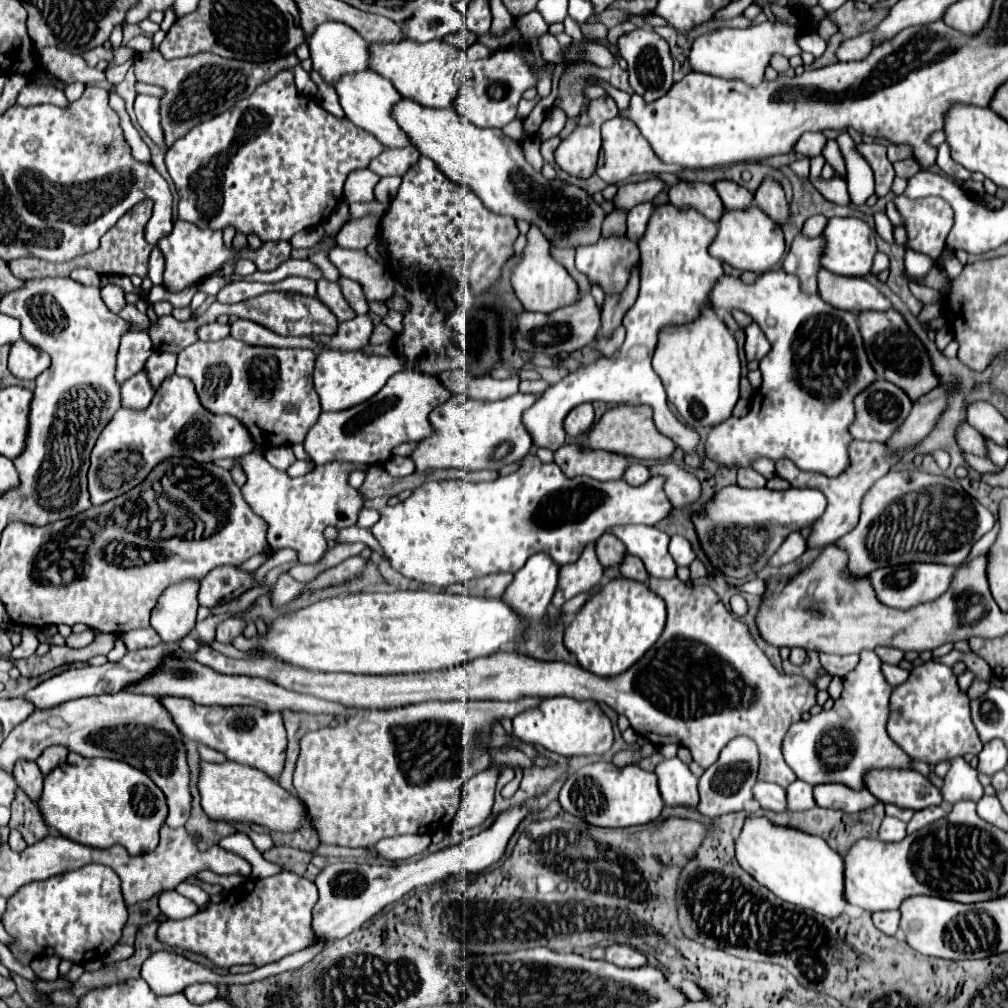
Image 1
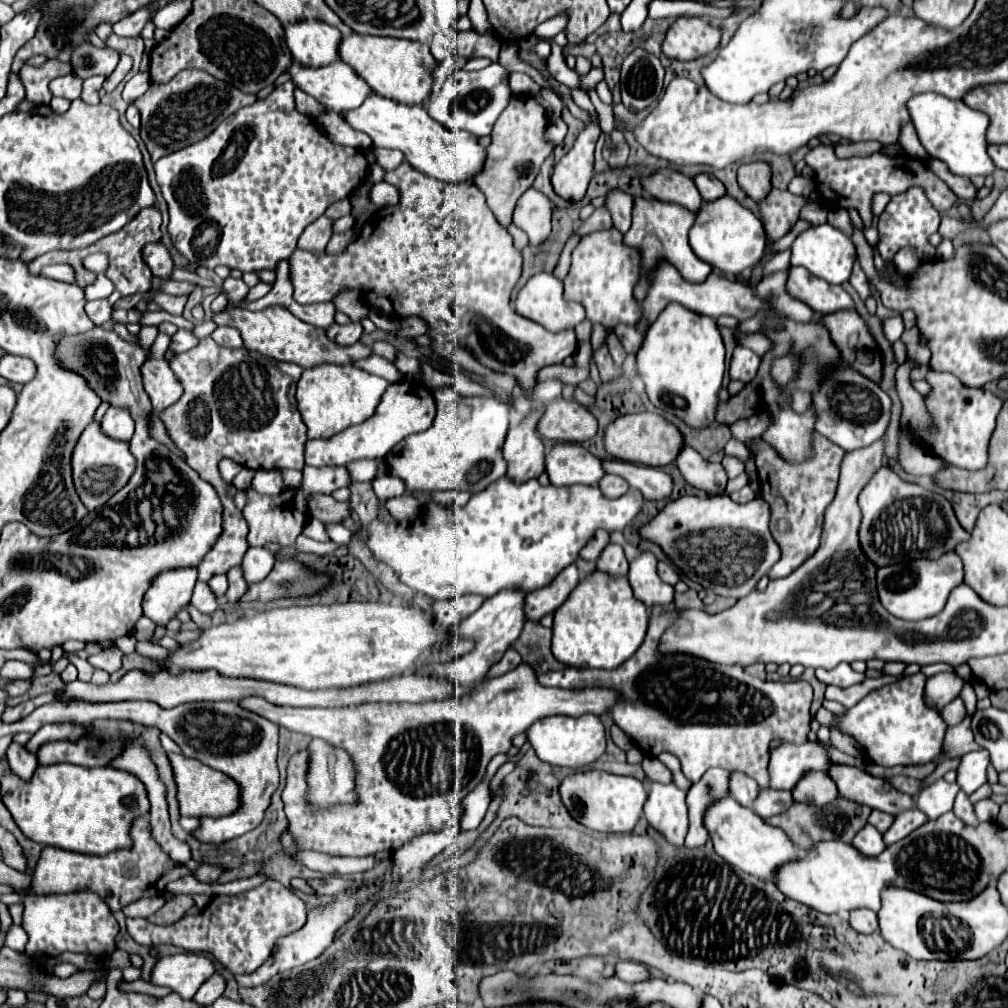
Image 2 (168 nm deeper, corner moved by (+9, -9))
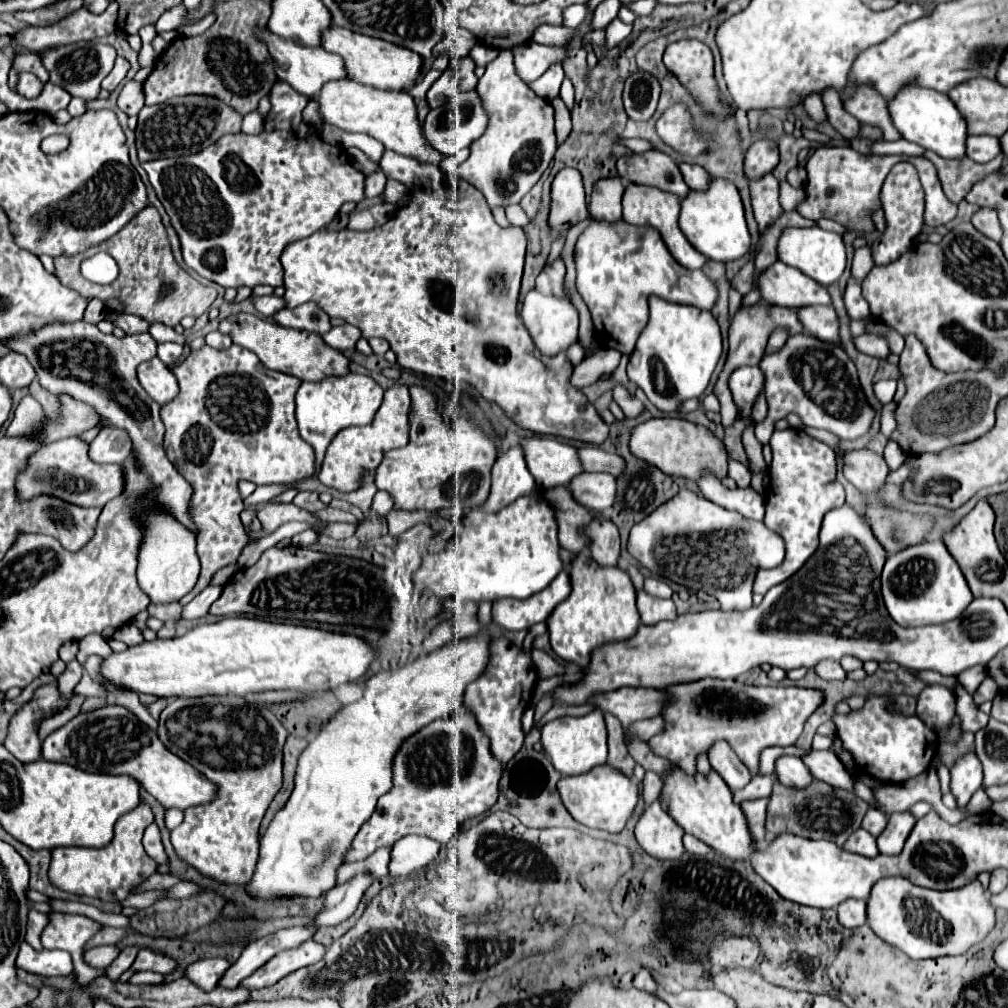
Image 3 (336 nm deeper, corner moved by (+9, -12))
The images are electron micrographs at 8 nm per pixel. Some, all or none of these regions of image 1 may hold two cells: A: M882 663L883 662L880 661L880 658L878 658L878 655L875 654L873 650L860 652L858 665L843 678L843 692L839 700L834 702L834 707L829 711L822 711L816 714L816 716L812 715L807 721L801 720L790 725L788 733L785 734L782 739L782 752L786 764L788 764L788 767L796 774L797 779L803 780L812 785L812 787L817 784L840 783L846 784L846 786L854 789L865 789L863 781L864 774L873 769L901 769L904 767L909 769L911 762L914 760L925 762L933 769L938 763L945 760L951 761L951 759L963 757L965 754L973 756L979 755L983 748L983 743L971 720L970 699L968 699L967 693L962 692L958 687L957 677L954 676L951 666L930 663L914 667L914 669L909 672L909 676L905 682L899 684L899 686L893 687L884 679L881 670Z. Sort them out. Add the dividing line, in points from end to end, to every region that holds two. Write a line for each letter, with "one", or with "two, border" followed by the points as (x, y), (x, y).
A: two, border (893, 687), (888, 699), (889, 713), (884, 726), (885, 731), (911, 761)

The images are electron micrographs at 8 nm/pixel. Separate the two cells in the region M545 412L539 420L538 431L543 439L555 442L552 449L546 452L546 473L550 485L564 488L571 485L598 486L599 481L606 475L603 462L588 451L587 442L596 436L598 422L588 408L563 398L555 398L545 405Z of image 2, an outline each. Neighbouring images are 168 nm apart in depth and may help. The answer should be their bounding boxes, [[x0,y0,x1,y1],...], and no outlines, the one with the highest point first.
[[538,398,598,445],[545,442,606,488]]

